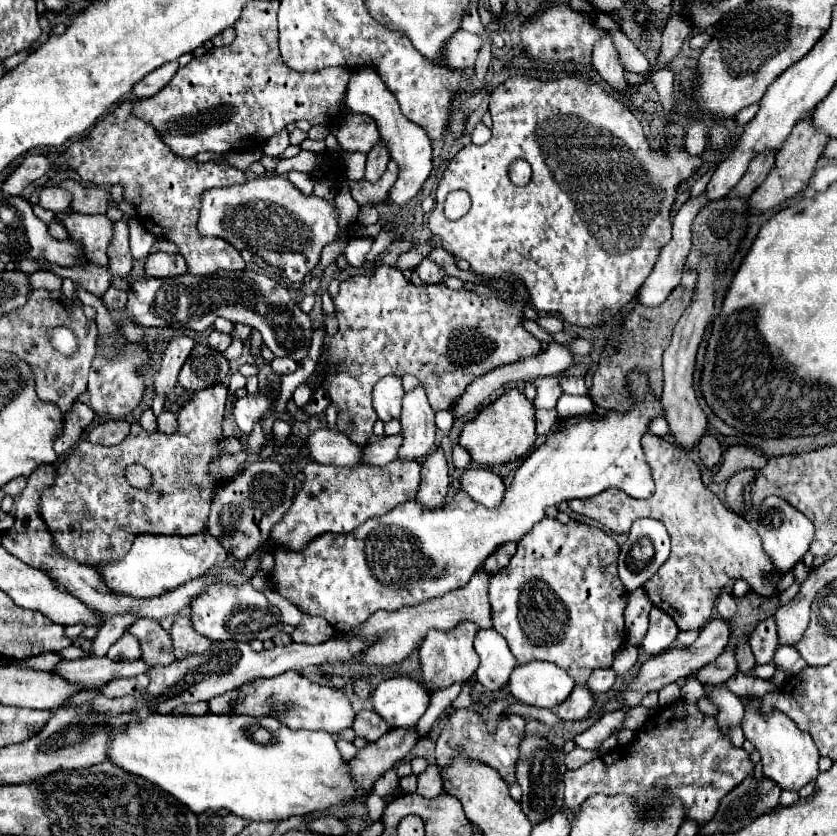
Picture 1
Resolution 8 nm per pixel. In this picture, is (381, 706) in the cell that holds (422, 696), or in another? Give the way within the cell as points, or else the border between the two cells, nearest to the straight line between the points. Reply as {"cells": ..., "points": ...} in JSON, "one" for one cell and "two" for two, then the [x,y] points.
{"cells":"one","points":[[381,707]]}

